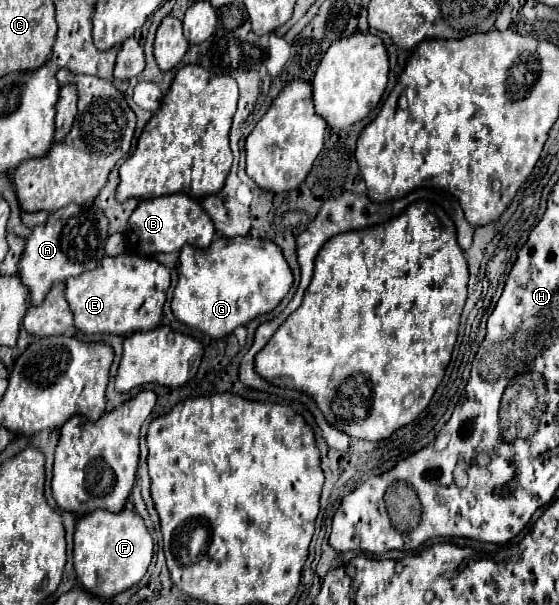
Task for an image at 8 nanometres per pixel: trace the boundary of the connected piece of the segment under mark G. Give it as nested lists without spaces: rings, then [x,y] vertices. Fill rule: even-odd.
[[[252,236],[218,238],[208,248],[182,248],[178,284],[174,288],[174,316],[200,332],[222,338],[248,320],[272,312],[292,286],[292,272],[278,244]]]

